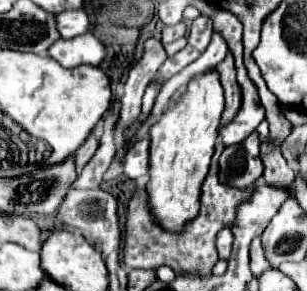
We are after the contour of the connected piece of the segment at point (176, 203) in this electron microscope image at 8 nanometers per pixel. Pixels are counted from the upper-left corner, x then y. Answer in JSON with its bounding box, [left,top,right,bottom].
[147,67,225,233]

